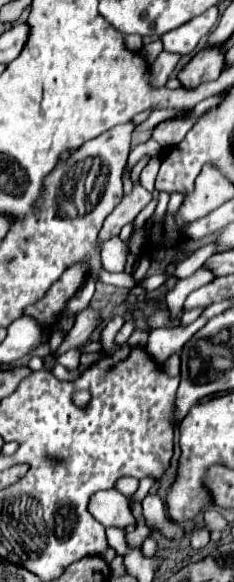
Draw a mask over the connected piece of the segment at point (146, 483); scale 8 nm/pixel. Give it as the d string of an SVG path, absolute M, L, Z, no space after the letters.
M143 478L139 482L139 487L136 493L129 498L129 505L133 501L141 501L148 494L150 488L153 486L155 480L153 478Z

